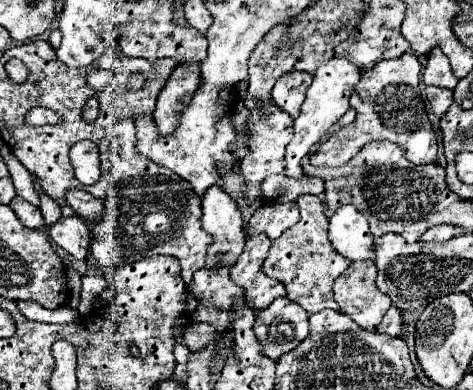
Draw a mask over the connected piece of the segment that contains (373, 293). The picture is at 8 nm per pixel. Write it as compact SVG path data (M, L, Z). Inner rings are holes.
M372 261L352 263L334 281L334 299L340 311L350 315L362 329L376 331L392 301L376 287L376 265Z

